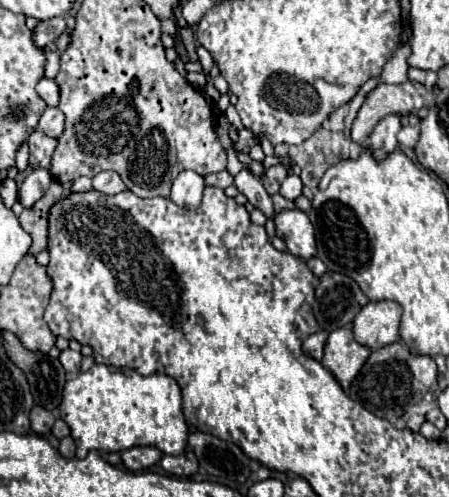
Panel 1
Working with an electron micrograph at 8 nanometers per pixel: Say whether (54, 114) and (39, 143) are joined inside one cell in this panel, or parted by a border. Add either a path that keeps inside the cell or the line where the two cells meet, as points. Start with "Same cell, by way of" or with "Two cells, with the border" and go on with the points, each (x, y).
Two cells, with the border (37, 129), (42, 130), (42, 132), (44, 132), (44, 134), (47, 134), (48, 136), (53, 136), (54, 138), (58, 139)

